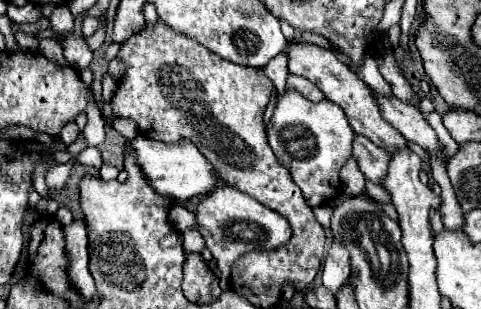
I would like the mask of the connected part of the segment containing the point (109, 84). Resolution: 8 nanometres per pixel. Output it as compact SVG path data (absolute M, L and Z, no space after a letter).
M108 73L102 79L102 97L105 102L109 102L117 88L117 81Z

